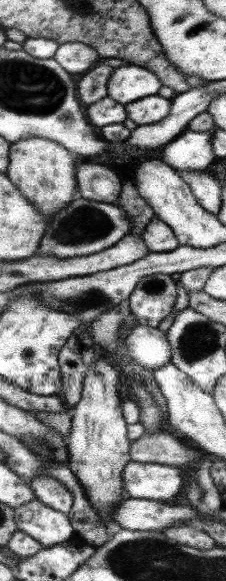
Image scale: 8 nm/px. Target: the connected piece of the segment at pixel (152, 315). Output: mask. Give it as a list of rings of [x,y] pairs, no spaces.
[[[154,274],[140,279],[127,299],[138,324],[157,328],[176,303],[177,285],[171,275]]]

